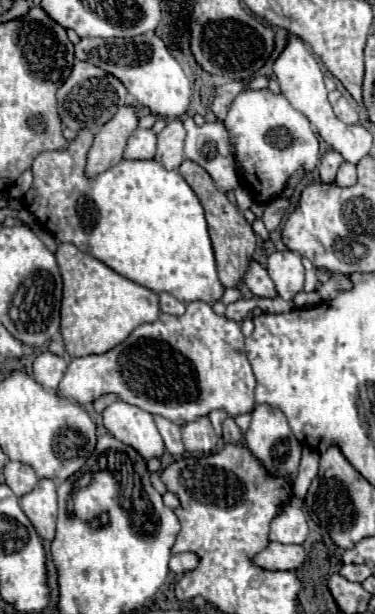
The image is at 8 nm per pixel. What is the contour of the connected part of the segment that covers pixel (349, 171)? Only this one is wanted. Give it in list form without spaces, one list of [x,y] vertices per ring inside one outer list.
[[[344,161],[344,163],[340,165],[338,173],[336,173],[336,183],[338,183],[340,187],[350,187],[350,185],[354,185],[354,183],[356,183],[356,165]]]

